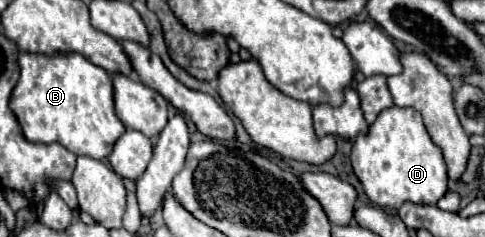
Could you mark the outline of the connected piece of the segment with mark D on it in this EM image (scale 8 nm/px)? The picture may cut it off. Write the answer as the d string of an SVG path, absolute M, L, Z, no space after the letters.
M387 107L367 133L357 135L351 149L351 167L365 195L379 207L399 209L405 201L435 205L447 193L447 169L439 147L431 141L421 115L411 107Z

